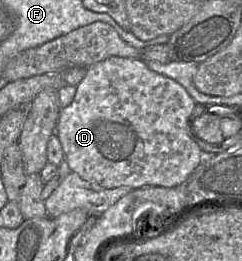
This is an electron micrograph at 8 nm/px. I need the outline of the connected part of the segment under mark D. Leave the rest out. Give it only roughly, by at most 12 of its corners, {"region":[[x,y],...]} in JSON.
{"region":[[143,60],[87,68],[55,133],[107,189],[176,187],[195,100]]}

